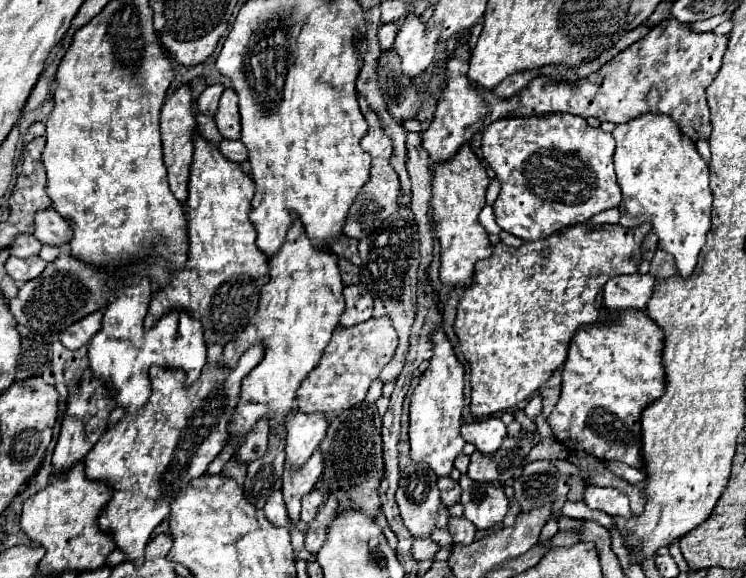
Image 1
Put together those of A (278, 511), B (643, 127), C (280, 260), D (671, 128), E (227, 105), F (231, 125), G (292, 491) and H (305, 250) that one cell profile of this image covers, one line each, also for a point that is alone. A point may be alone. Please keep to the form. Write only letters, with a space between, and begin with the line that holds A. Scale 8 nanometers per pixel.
A
B D
C H
E F
G

